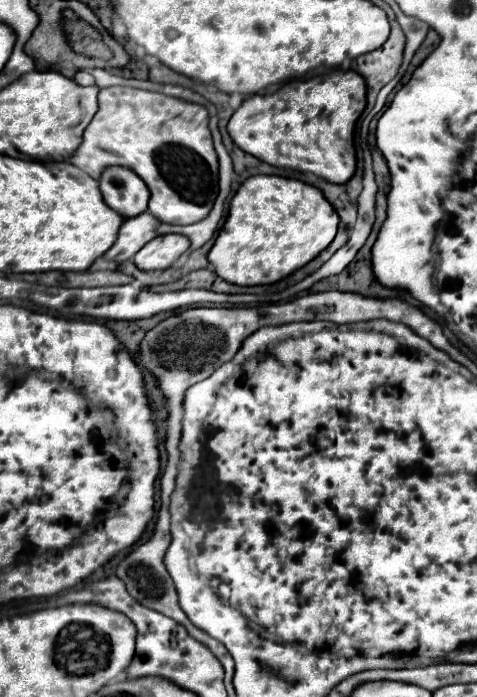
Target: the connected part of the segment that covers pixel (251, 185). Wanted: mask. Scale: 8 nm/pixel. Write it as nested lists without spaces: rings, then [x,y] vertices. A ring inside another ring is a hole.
[[[250,176],[234,194],[226,224],[208,258],[216,274],[238,286],[274,284],[314,260],[336,236],[340,218],[322,192],[282,176]]]

